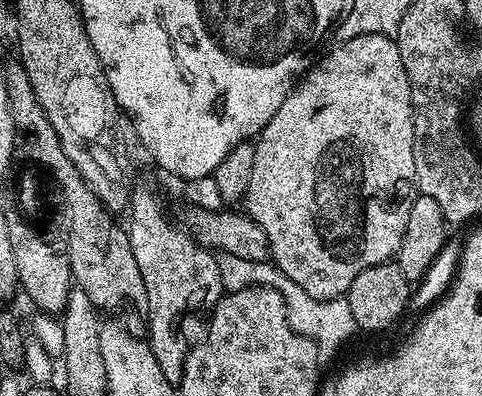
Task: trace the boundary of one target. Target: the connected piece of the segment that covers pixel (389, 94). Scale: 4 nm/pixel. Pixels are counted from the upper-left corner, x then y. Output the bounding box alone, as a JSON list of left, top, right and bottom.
[245,35,417,301]

